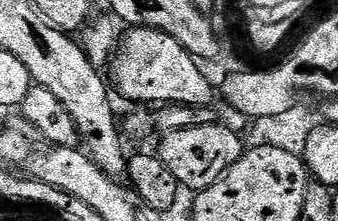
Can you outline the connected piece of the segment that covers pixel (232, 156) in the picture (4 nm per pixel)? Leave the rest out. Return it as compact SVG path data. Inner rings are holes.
M222 122L197 126L196 128L182 128L172 132L162 133L157 149L157 155L161 162L165 162L173 173L173 178L184 189L192 188L192 193L204 192L209 186L213 186L241 158L245 151L244 137L239 137L231 128L226 128Z

